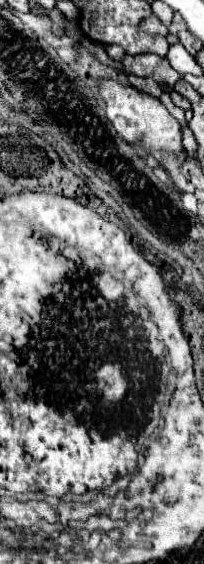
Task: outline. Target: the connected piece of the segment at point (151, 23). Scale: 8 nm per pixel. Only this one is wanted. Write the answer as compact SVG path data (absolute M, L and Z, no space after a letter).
M150 16L150 18L146 18L144 22L142 22L142 30L150 30L152 34L154 32L158 32L158 34L164 34L164 36L168 36L168 28L156 18L156 16Z

